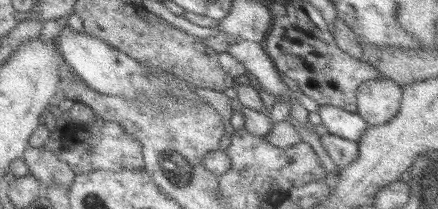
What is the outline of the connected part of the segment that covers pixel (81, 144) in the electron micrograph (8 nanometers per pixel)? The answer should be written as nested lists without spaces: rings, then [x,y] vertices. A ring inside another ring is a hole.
[[[92,113],[93,121],[71,121],[59,131],[59,148],[57,158],[66,164],[73,174],[87,174],[89,172],[143,169],[141,145],[137,139],[125,135],[125,131],[111,121],[99,119],[96,113]]]

